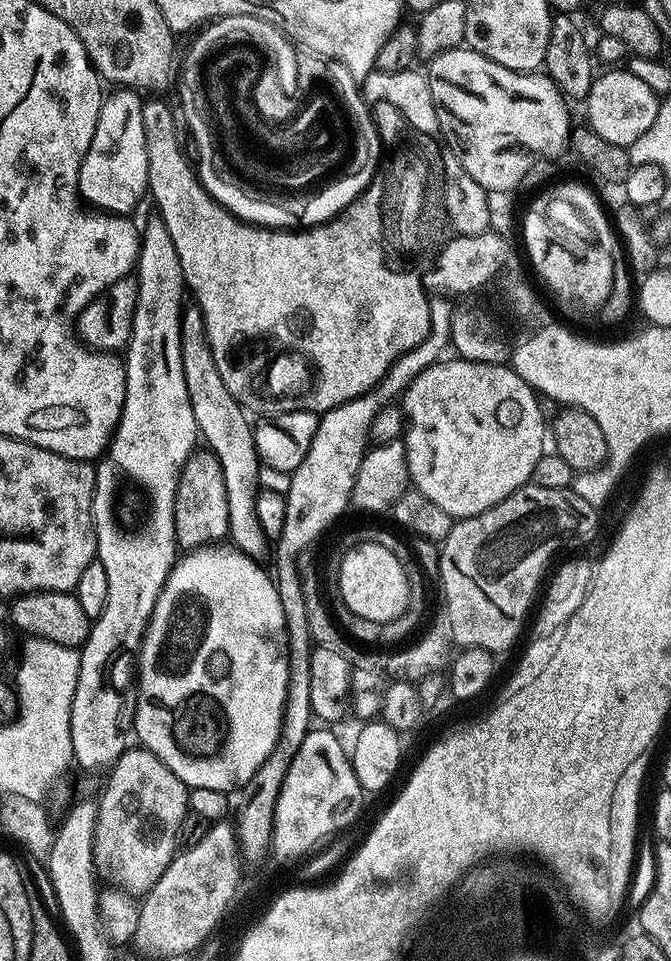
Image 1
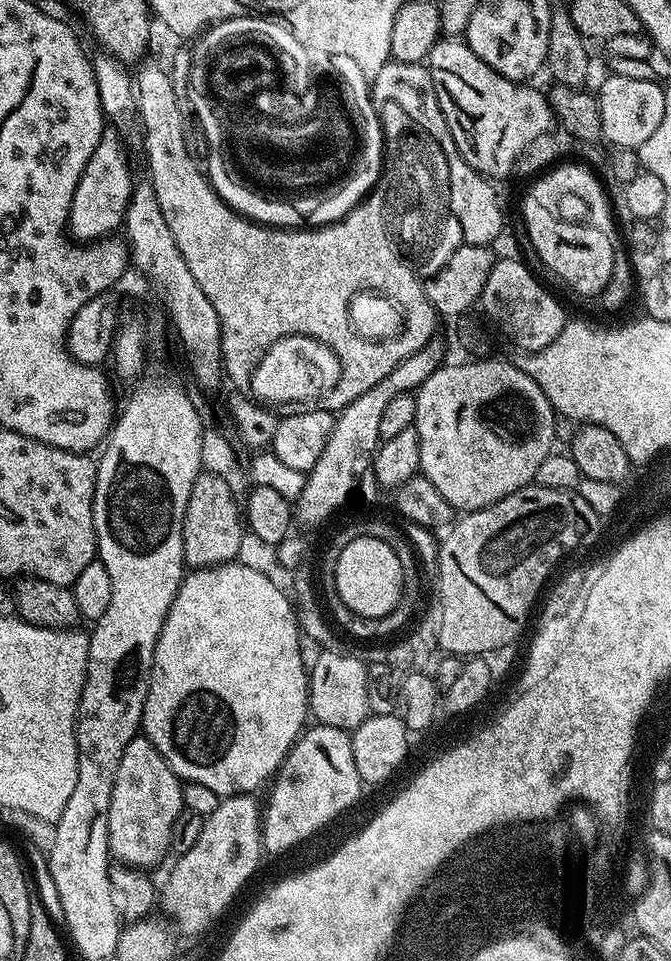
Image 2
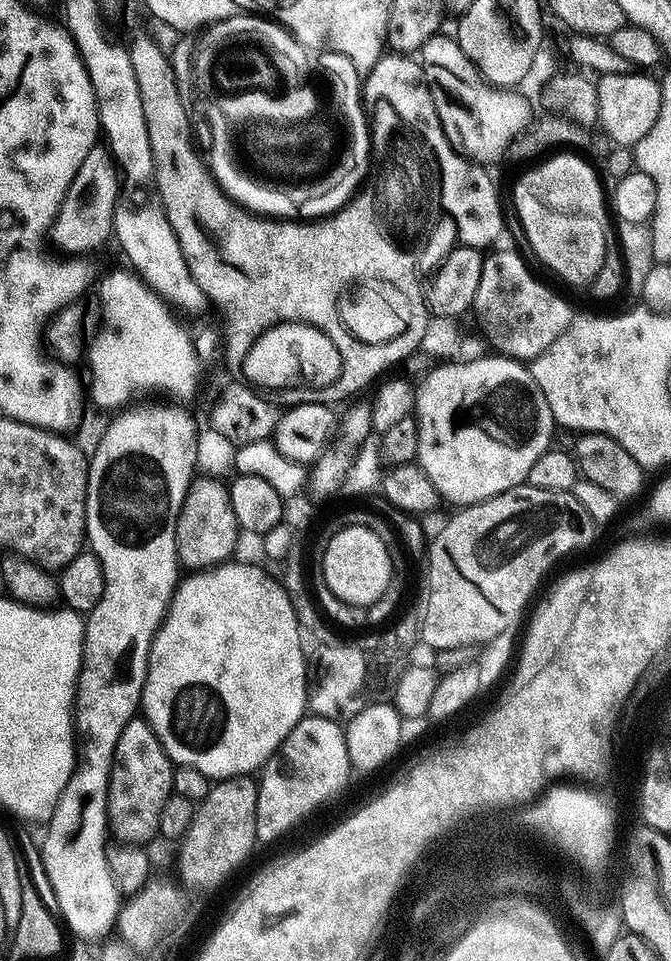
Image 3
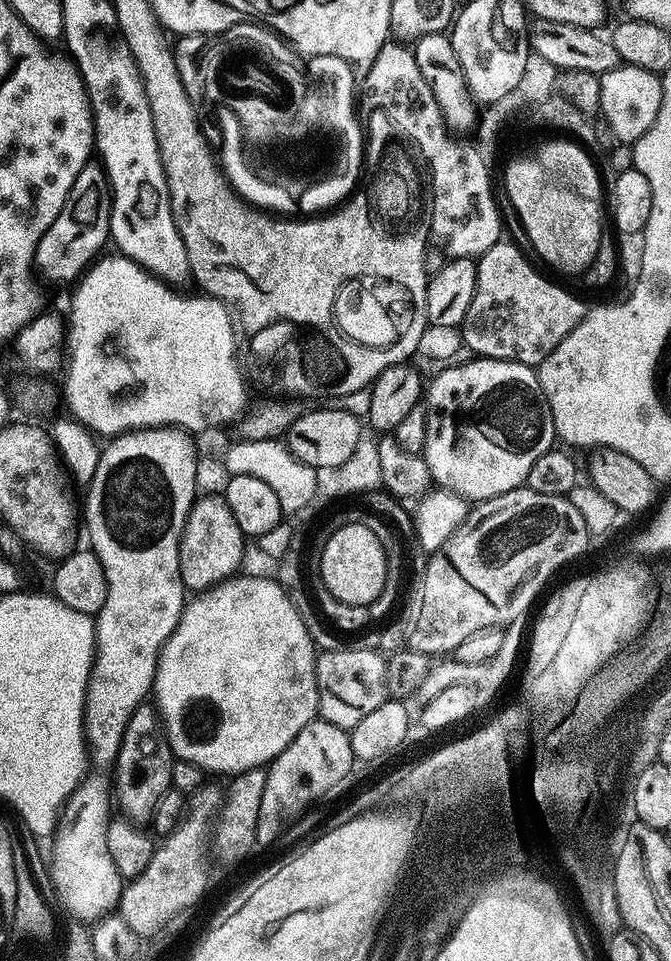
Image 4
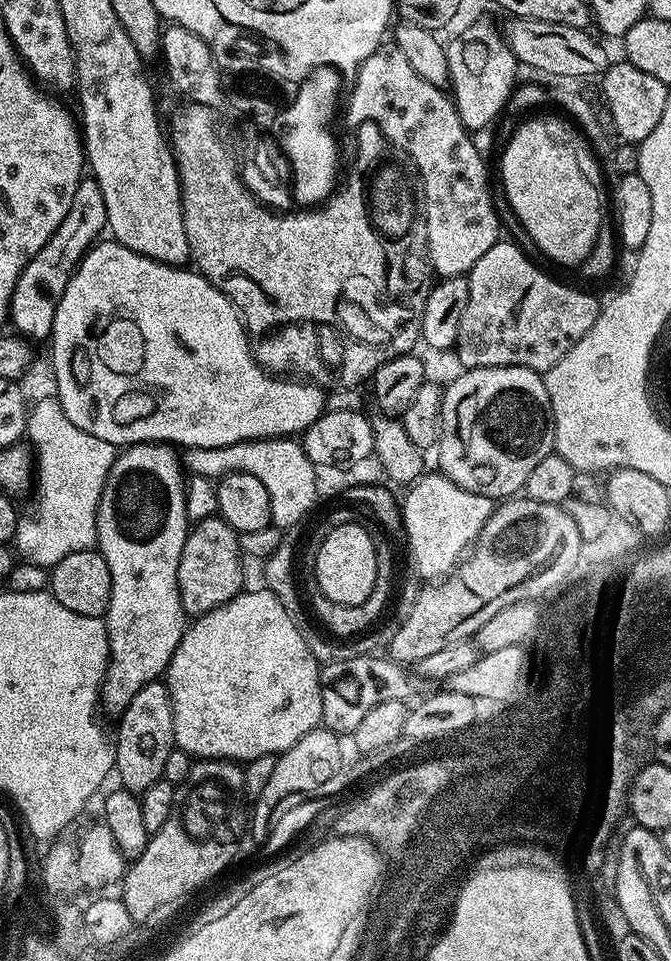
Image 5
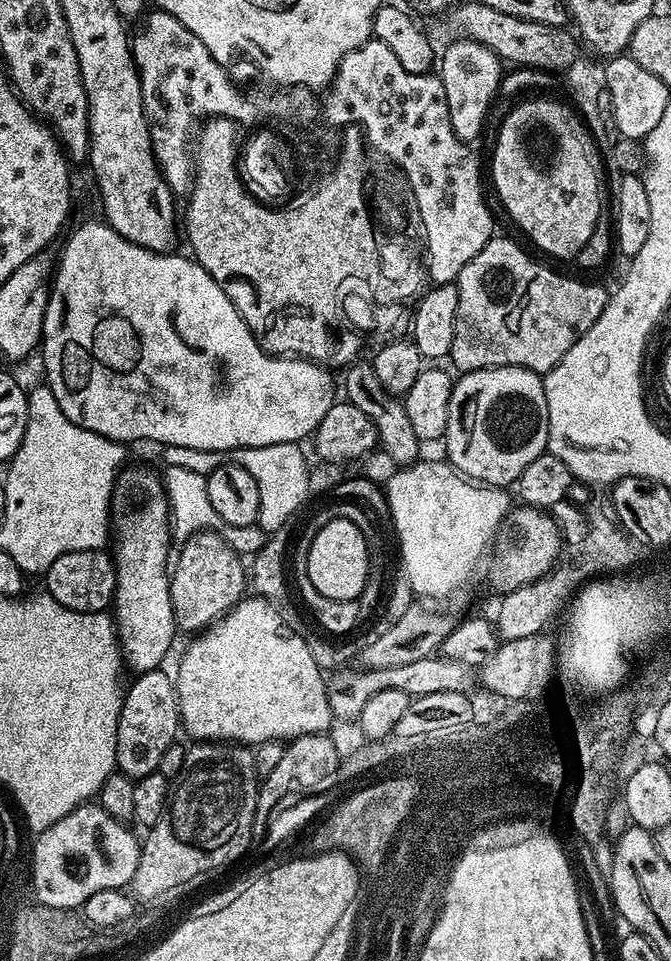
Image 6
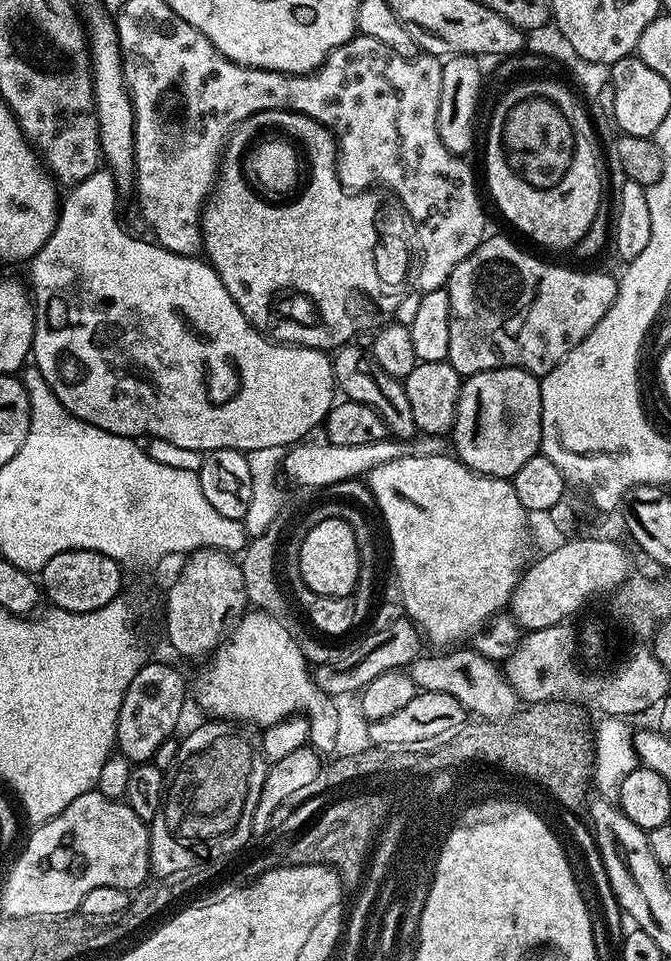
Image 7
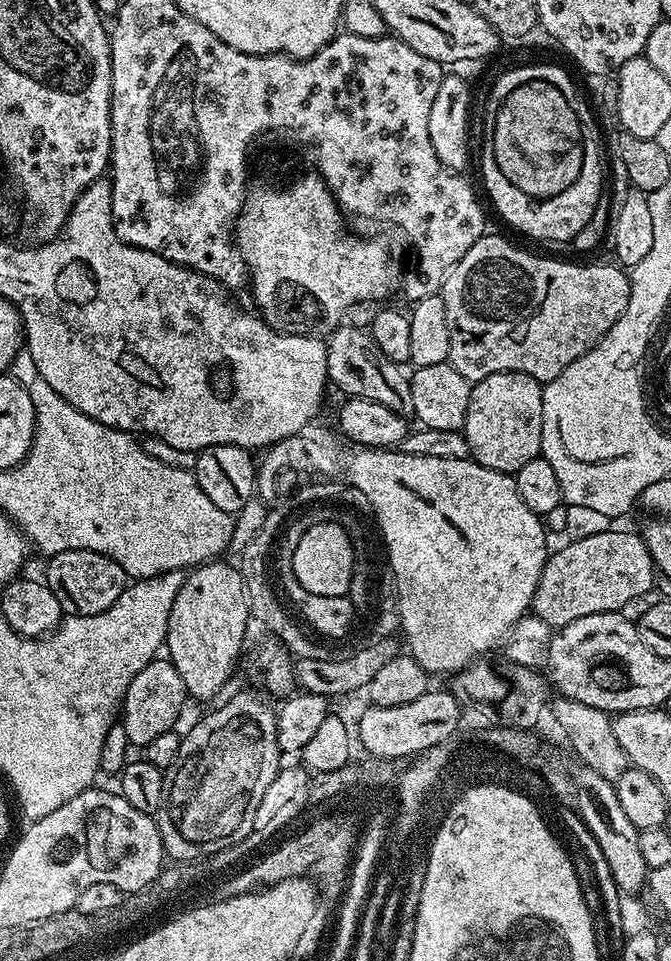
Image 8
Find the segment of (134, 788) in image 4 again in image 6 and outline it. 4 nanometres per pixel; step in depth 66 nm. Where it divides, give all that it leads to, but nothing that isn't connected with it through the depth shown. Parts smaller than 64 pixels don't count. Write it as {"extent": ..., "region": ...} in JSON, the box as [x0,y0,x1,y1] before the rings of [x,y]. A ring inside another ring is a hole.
{"extent":[116,670,181,778],"region":[[[164,670],[142,672],[135,679],[122,696],[116,743],[117,769],[131,778],[157,771],[162,754],[177,739],[176,728],[178,732],[181,727],[175,679]]]}

